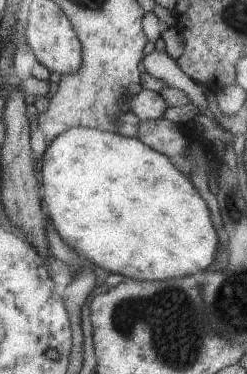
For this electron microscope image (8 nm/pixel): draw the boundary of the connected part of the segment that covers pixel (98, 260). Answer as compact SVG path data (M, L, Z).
M70 127L57 134L40 155L38 181L40 184L40 204L42 210L58 236L80 257L87 259L98 272L117 273L137 281L164 281L192 275L210 268L216 254L216 233L210 223L210 214L204 200L190 182L189 176L178 171L168 162L168 157L144 146L136 137L125 137L118 133L102 132L88 127Z

